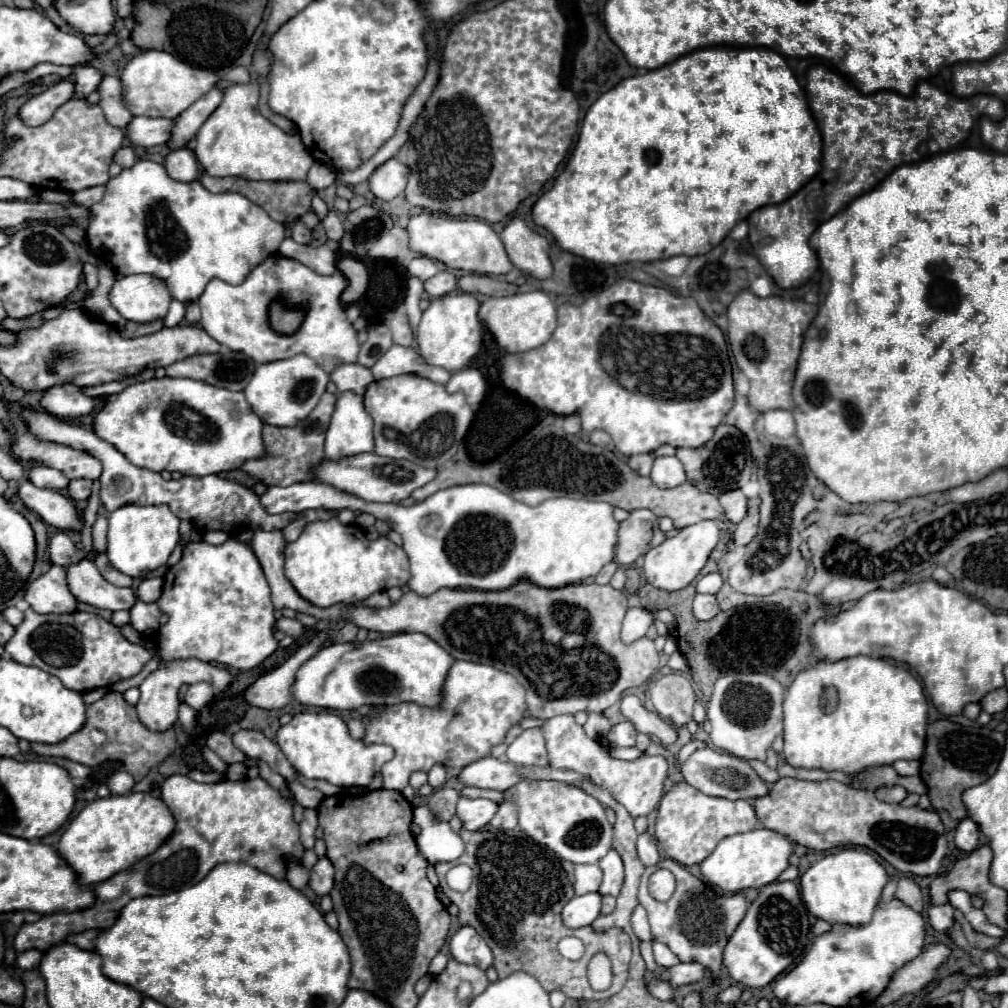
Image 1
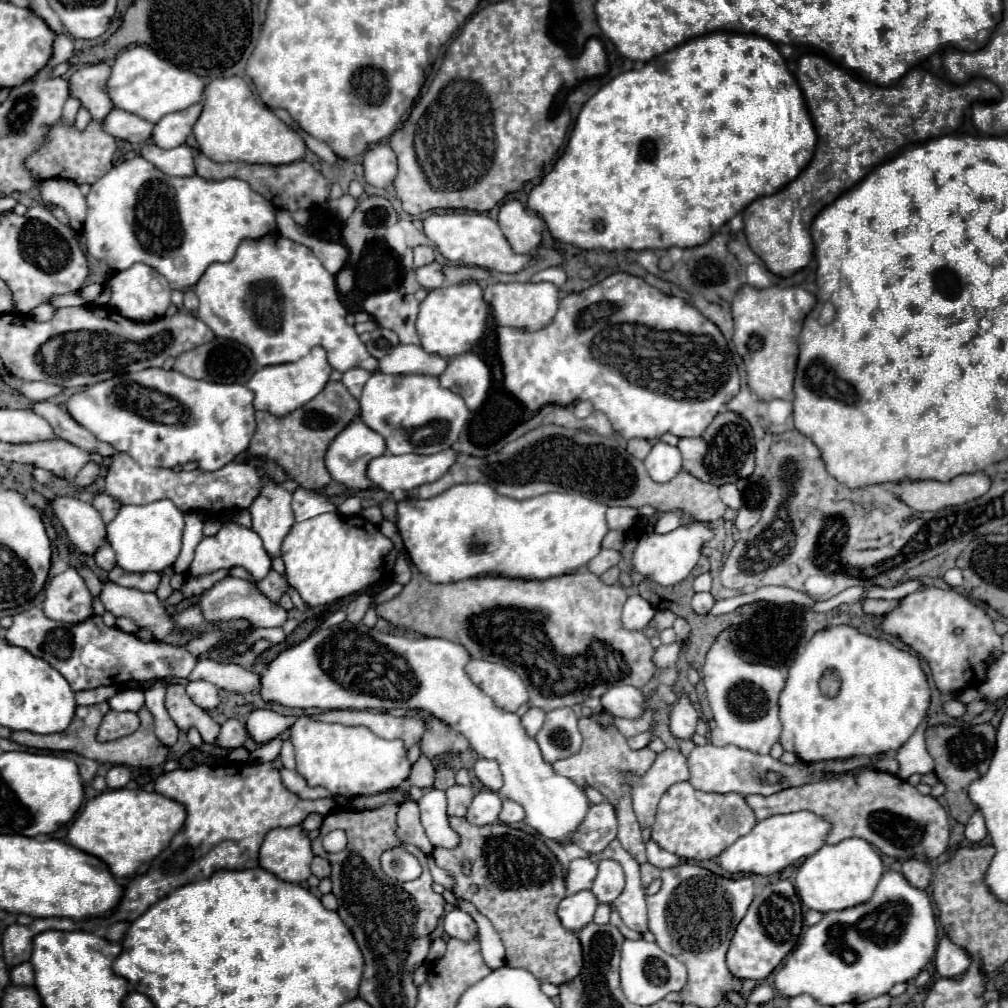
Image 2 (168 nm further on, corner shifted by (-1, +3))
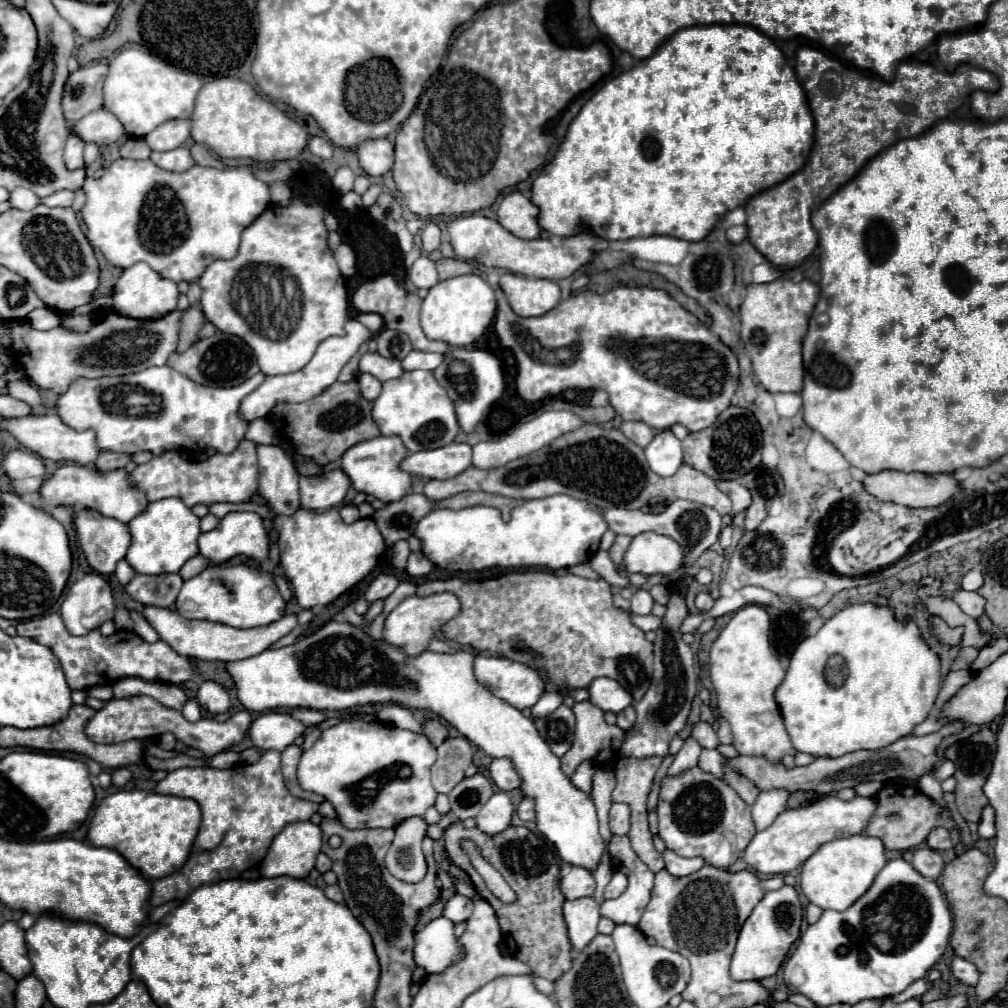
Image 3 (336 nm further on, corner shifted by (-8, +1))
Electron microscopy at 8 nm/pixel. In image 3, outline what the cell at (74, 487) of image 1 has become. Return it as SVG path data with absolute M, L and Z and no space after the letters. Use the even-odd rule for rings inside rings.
M101 452L95 466L99 470L117 470L127 466L127 462L131 462L131 454L121 454L121 452Z

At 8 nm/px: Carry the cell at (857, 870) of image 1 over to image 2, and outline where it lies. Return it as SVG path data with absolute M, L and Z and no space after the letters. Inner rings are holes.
M848 838L834 846L824 844L816 854L804 860L804 864L796 872L796 892L806 908L818 912L846 910L868 902L882 874L884 864L872 844L868 844L866 840Z

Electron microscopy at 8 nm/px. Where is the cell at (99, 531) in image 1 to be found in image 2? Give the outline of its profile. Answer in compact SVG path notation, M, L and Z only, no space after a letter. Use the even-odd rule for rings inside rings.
M102 542L102 544L98 546L98 550L96 550L96 554L94 554L94 560L96 560L96 564L98 564L100 568L104 568L104 570L110 570L112 566L116 566L116 556L114 556L114 550L112 550L112 546L110 546L108 542Z

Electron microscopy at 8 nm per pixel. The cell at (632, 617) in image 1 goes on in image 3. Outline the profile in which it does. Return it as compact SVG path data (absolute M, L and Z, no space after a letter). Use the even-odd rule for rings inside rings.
M637 590L635 594L633 594L633 598L631 598L631 610L635 612L635 614L651 614L651 608L653 608L653 598L651 598L651 594L647 592L647 590Z

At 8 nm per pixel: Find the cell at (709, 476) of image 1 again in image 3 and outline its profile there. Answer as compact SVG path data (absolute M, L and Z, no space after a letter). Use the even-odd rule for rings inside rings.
M729 406L709 428L687 434L683 440L683 462L713 480L737 480L745 476L761 462L761 428L753 412Z

